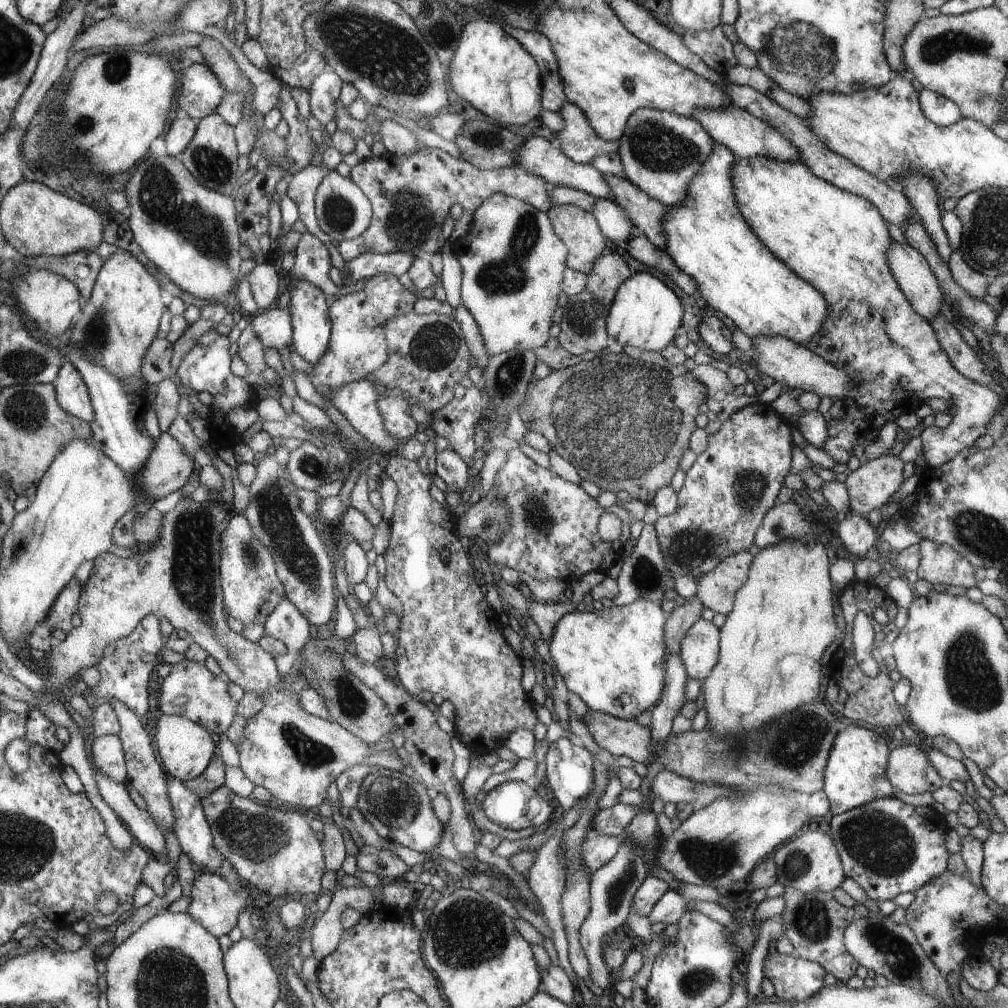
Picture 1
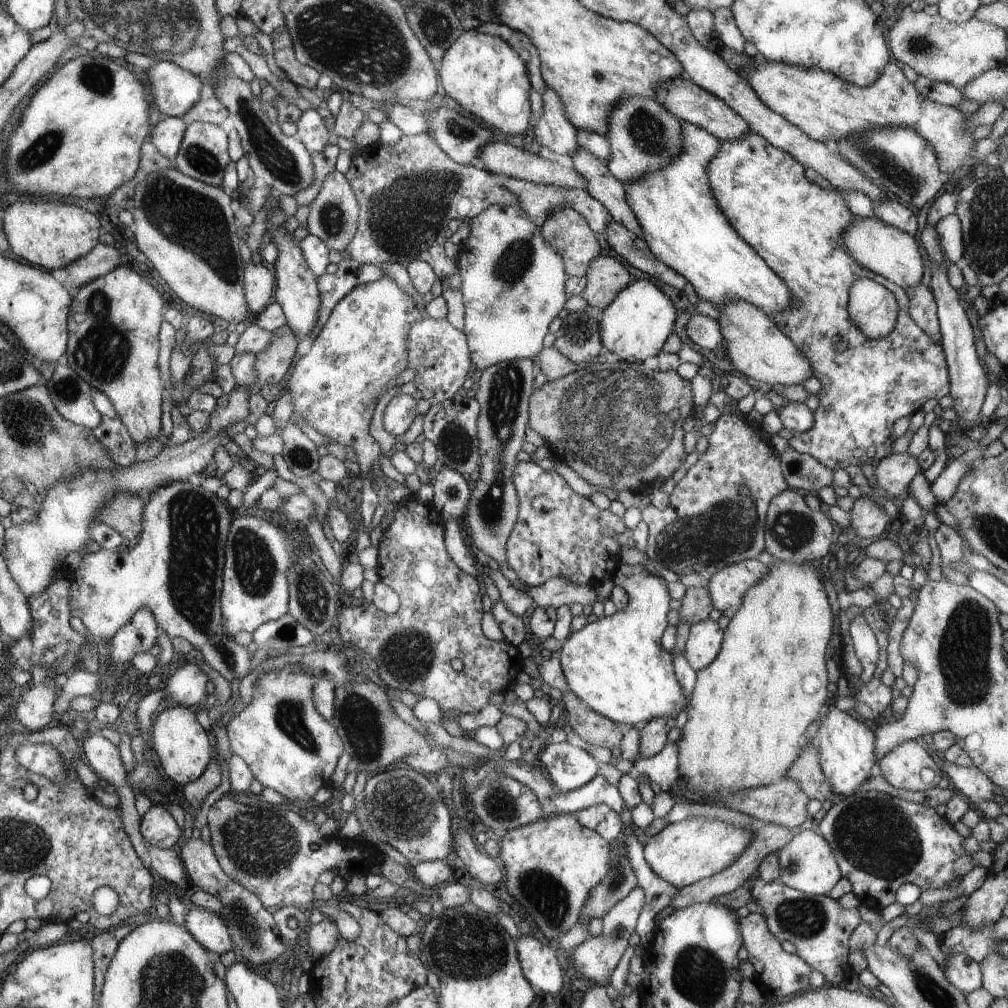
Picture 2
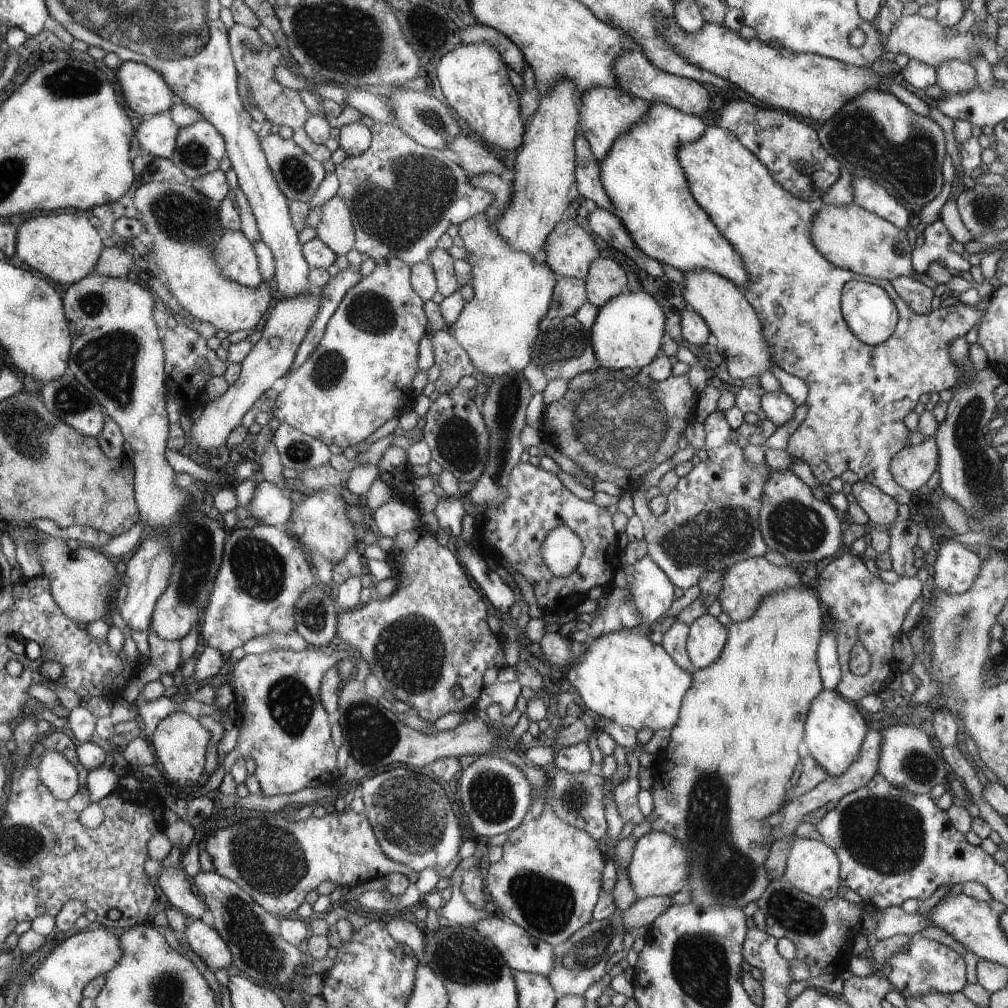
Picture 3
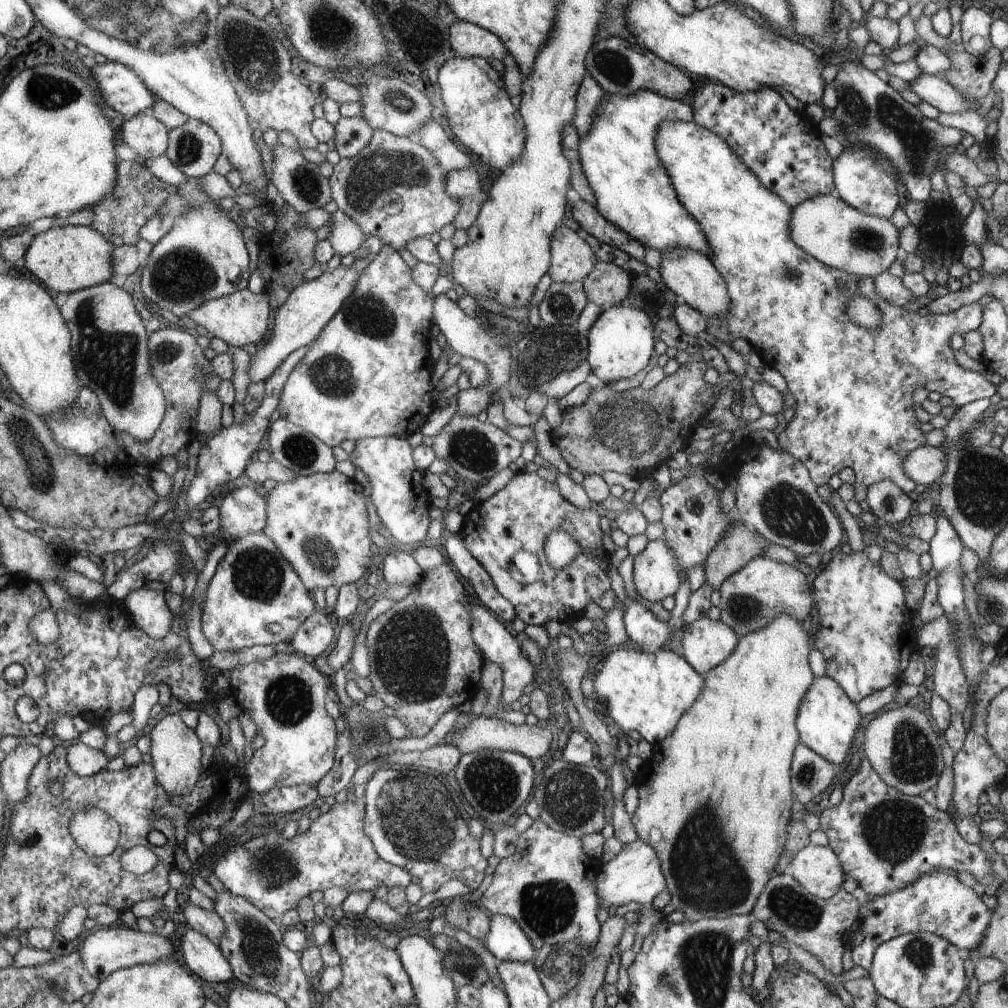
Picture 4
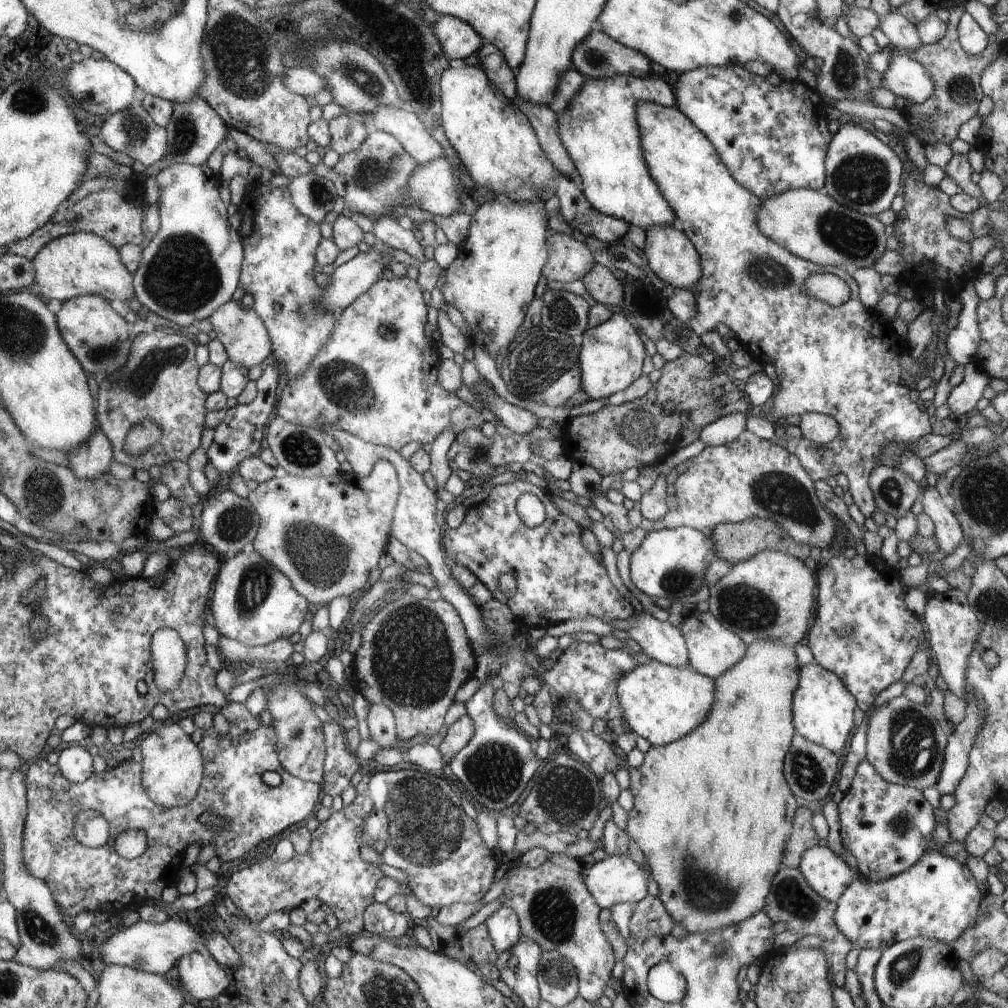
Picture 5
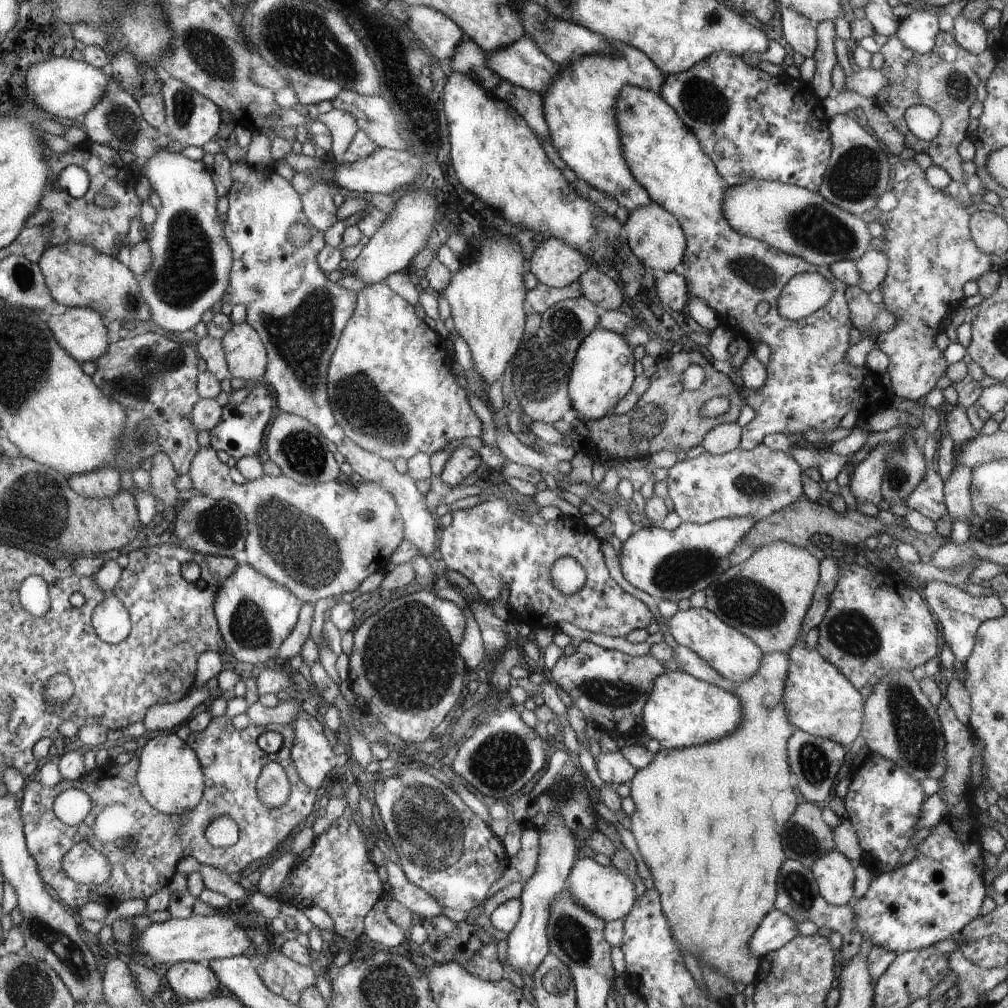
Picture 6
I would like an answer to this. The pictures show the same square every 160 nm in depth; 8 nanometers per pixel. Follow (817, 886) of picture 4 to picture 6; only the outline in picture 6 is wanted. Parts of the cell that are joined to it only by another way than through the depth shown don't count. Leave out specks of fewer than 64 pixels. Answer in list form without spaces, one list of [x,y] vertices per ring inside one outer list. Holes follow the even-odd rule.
[[[833,849],[810,866],[819,884],[819,893],[831,906],[848,905],[852,898],[858,897],[860,890],[856,882],[860,882],[860,874],[856,874],[857,865],[848,854]]]

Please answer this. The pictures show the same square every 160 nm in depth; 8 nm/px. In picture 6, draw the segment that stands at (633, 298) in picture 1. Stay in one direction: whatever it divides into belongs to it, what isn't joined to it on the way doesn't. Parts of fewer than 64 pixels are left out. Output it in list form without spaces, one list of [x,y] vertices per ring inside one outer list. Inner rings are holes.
[[[594,328],[585,340],[582,340],[579,348],[575,352],[574,368],[570,374],[570,384],[568,384],[568,393],[570,402],[572,402],[571,416],[576,416],[578,420],[599,420],[606,417],[616,404],[630,392],[632,382],[634,382],[634,358],[630,346],[622,340],[620,332],[606,330],[606,328]]]

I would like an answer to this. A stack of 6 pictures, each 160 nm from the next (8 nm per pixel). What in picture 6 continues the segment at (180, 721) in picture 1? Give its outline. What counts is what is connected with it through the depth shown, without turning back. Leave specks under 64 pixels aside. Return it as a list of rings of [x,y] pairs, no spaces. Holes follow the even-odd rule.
[[[176,733],[148,740],[140,752],[138,770],[138,786],[144,799],[156,811],[166,815],[180,816],[196,808],[202,801],[202,790],[205,790],[198,758],[196,752]]]

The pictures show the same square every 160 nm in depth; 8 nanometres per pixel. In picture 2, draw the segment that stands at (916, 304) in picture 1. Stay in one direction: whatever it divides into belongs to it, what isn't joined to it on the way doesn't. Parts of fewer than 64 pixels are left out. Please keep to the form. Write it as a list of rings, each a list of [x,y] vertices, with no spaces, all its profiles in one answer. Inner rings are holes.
[[[856,217],[856,222],[844,232],[842,242],[848,254],[860,262],[860,266],[872,270],[874,274],[890,280],[904,290],[922,284],[924,260],[915,238],[910,234],[900,232],[898,228],[880,219]]]

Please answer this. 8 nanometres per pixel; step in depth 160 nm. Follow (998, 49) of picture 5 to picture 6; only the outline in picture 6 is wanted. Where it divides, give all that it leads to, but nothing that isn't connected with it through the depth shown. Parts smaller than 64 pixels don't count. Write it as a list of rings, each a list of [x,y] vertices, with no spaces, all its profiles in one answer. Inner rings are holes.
[[[940,31],[936,36],[934,48],[925,54],[913,52],[895,35],[880,47],[879,52],[884,56],[883,68],[888,74],[890,84],[882,88],[880,94],[876,94],[876,106],[884,111],[890,124],[904,136],[904,144],[910,154],[928,155],[933,165],[940,166],[951,180],[960,184],[966,183],[968,176],[962,168],[963,160],[958,153],[958,147],[969,135],[969,111],[977,101],[977,87],[990,77],[996,67],[996,56],[992,46],[988,46],[982,54],[971,54],[956,43],[952,33]],[[917,105],[934,110],[942,120],[940,132],[930,141],[915,139],[907,128],[904,118],[906,110]]]

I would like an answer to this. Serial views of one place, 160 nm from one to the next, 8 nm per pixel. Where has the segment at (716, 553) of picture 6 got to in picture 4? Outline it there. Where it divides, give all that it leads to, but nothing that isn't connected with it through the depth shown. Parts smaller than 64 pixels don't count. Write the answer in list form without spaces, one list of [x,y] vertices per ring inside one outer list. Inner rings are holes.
[[[650,541],[648,546],[634,558],[634,586],[642,602],[662,602],[667,596],[679,593],[684,582],[676,555],[667,542]]]

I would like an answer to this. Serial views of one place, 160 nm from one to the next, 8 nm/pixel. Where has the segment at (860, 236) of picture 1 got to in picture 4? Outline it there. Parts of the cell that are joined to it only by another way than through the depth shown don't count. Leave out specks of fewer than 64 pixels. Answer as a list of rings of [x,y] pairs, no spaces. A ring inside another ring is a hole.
[[[693,121],[664,122],[656,134],[656,152],[660,162],[668,166],[668,174],[672,174],[672,186],[676,186],[680,202],[684,202],[684,206],[692,210],[696,222],[704,226],[708,244],[712,246],[712,256],[708,258],[726,280],[732,300],[726,316],[707,318],[705,332],[725,343],[740,338],[747,340],[764,366],[782,374],[788,392],[796,399],[794,418],[777,436],[782,451],[804,463],[818,486],[826,485],[832,476],[850,467],[856,473],[853,484],[856,491],[853,500],[856,503],[865,500],[867,490],[882,480],[894,482],[911,495],[916,484],[904,472],[904,460],[912,450],[926,445],[925,433],[920,430],[921,422],[914,412],[914,390],[922,386],[929,392],[950,397],[957,407],[990,399],[997,394],[997,387],[987,380],[986,375],[965,369],[956,362],[956,351],[950,346],[954,334],[966,336],[972,330],[979,330],[983,320],[982,306],[973,303],[948,314],[920,316],[918,312],[890,304],[884,296],[878,296],[873,278],[848,274],[806,254],[792,240],[793,208],[760,182],[752,168],[744,164],[722,136]],[[852,294],[866,296],[882,312],[882,324],[876,330],[864,330],[862,326],[850,322],[845,311],[846,302]]]

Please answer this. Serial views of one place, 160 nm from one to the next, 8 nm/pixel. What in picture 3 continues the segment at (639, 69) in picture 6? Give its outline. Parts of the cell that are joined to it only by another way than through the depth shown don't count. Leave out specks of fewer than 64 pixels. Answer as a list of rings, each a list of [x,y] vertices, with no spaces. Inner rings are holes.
[[[654,104],[648,116],[622,134],[608,158],[599,162],[600,181],[618,212],[616,216],[623,220],[628,234],[643,254],[682,273],[706,270],[720,274],[741,289],[750,280],[744,258],[740,258],[740,252],[720,234],[704,208],[690,194],[678,158],[680,146],[696,142],[707,128],[708,122],[698,116],[684,114],[666,104]]]

